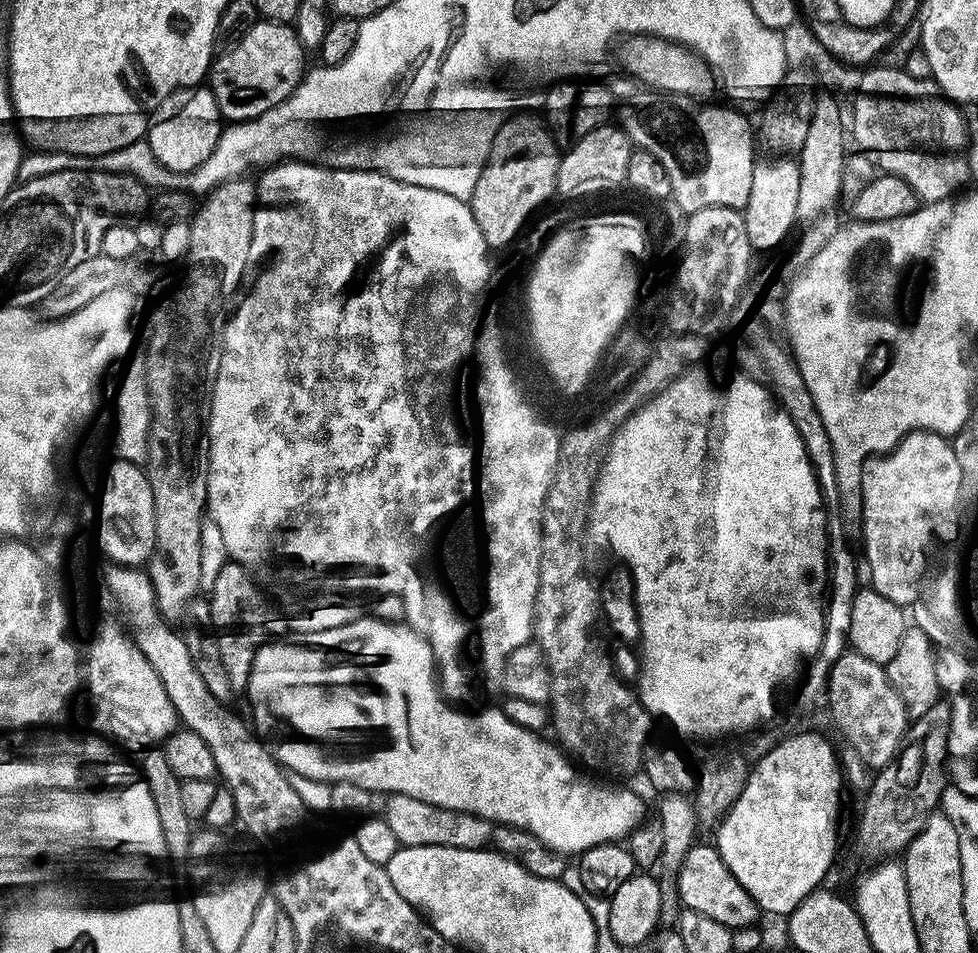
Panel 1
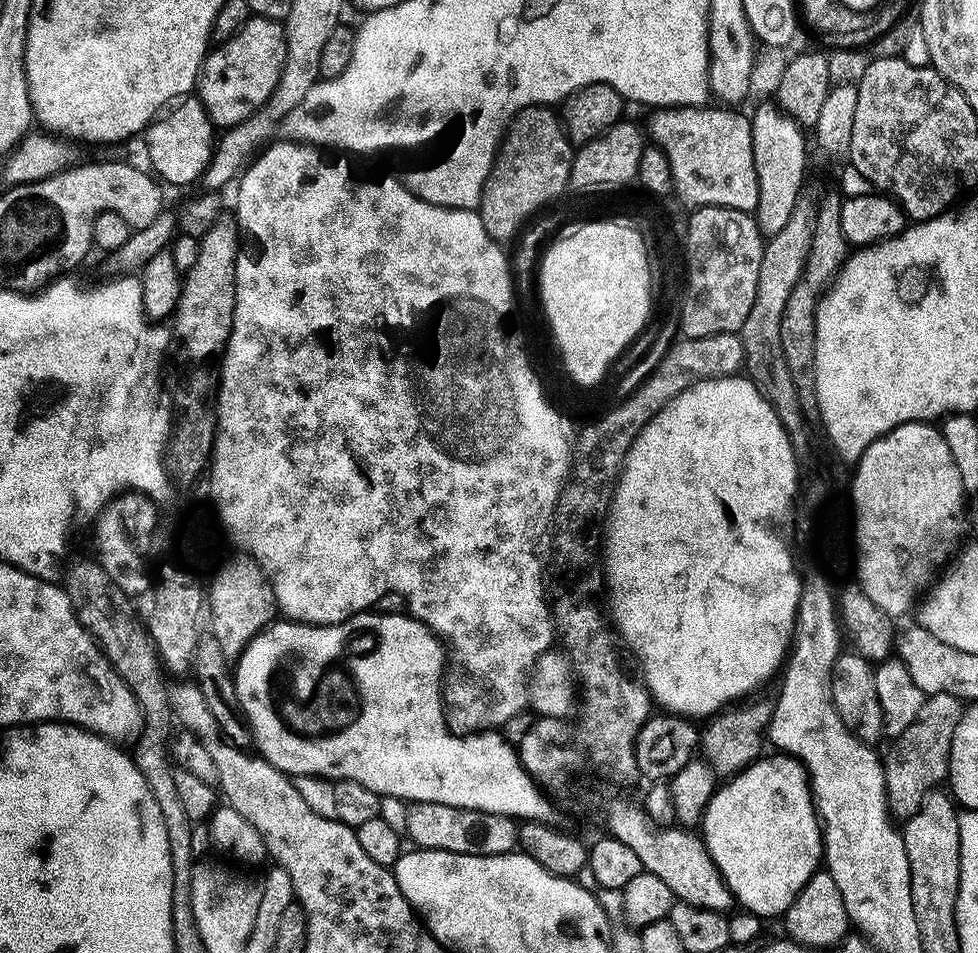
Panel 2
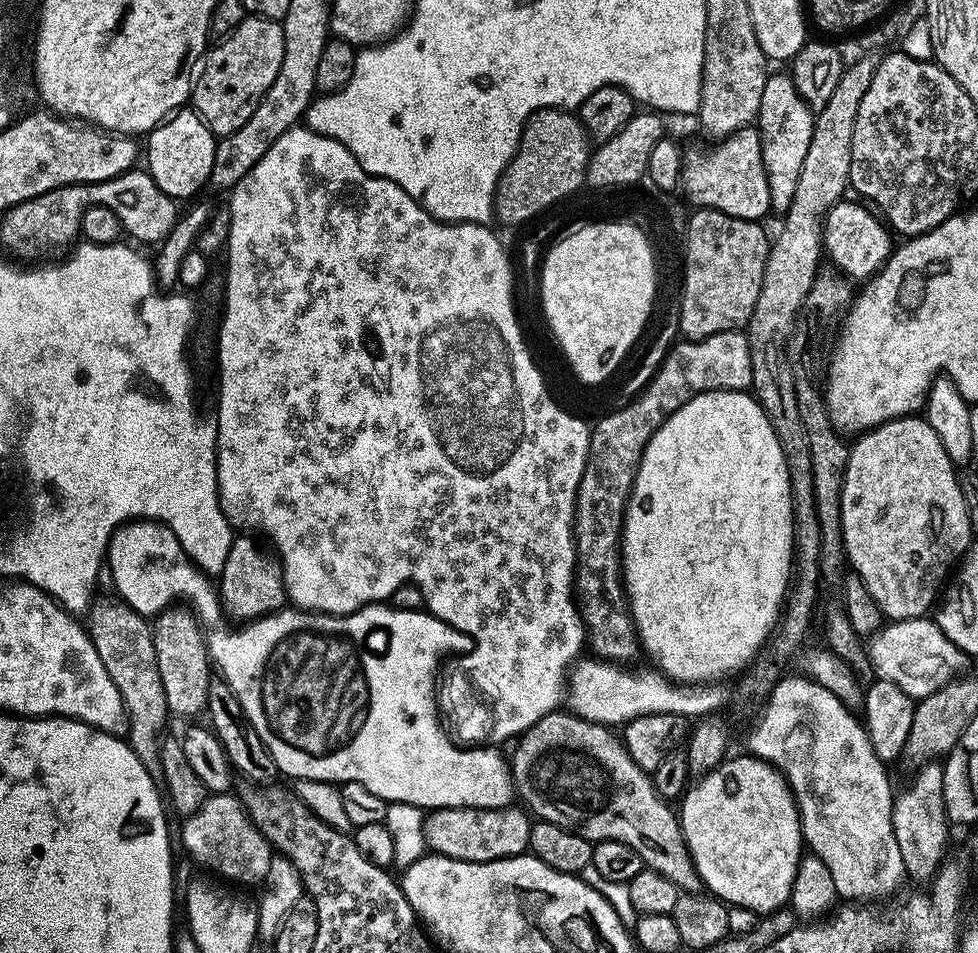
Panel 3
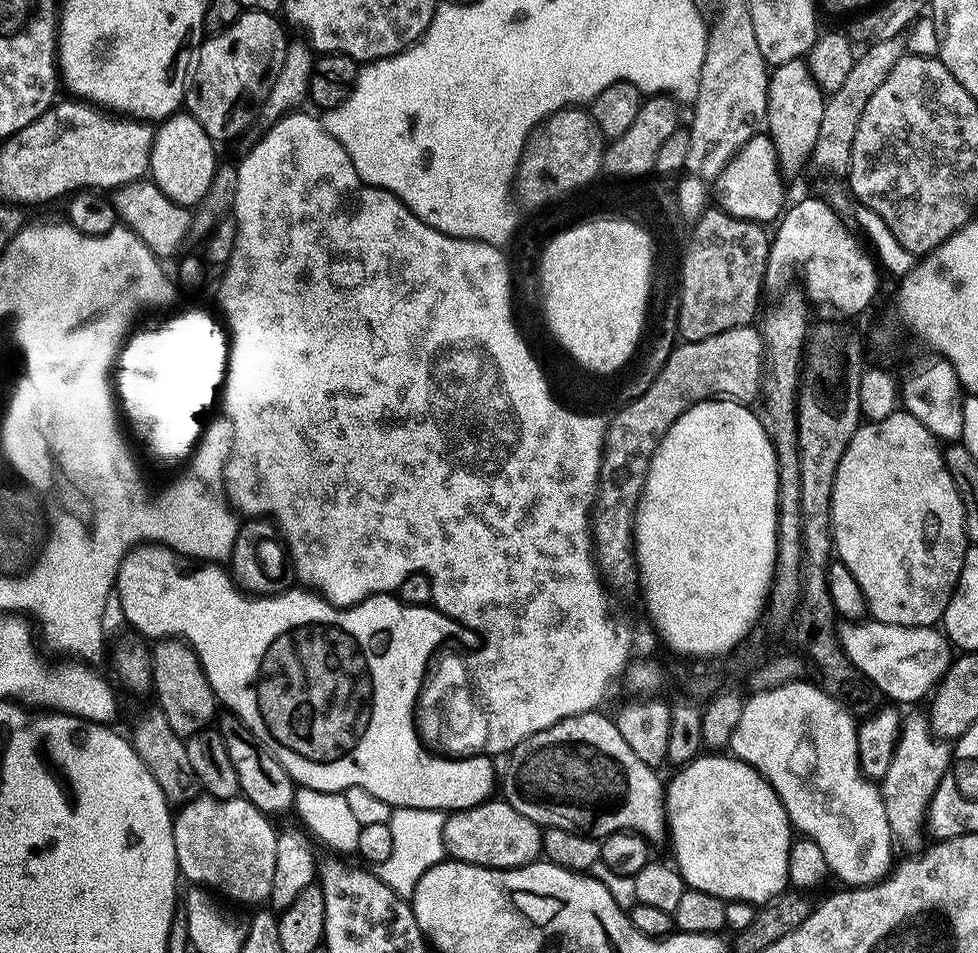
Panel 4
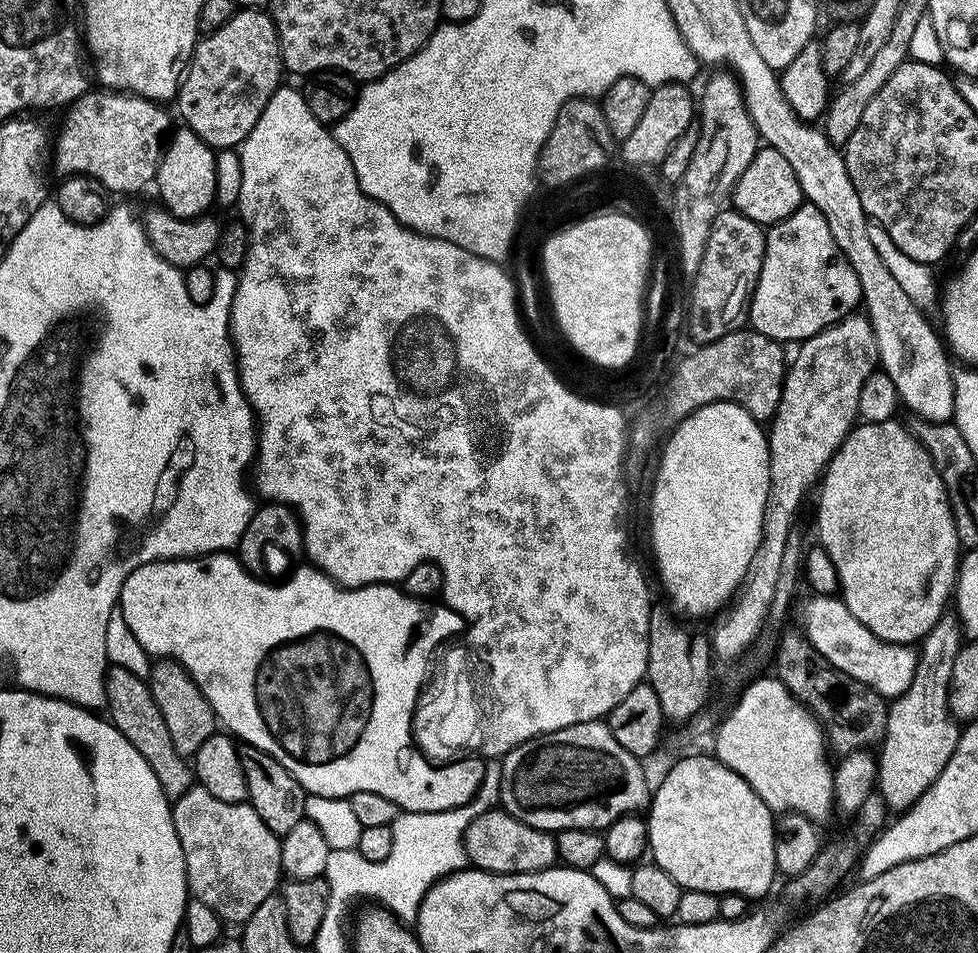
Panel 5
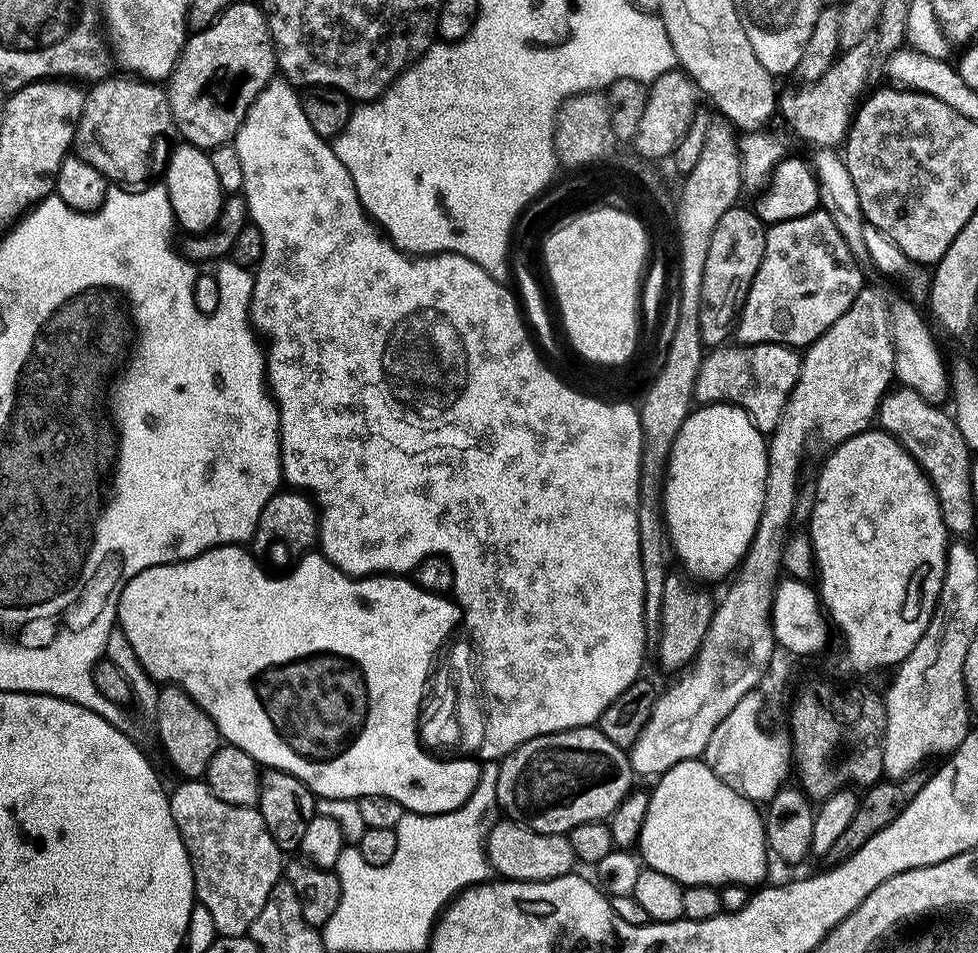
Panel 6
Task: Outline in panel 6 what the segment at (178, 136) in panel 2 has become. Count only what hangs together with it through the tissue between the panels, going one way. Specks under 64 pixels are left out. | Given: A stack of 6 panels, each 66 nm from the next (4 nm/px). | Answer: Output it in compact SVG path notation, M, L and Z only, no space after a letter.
M184 142L181 145L168 160L168 173L163 183L170 194L170 206L176 215L176 224L184 227L192 236L202 236L219 225L226 195L218 180L218 173L214 170L211 155L193 144Z

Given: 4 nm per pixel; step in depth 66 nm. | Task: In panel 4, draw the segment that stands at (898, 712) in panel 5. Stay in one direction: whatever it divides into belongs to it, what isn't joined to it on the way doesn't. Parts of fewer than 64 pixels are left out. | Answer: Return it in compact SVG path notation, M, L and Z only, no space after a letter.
M927 715L912 716L903 721L900 741L897 744L889 773L882 781L886 818L890 818L890 830L897 841L908 848L916 848L926 836L928 809L938 794L942 782L952 771L954 748L949 741L939 740L932 733Z

